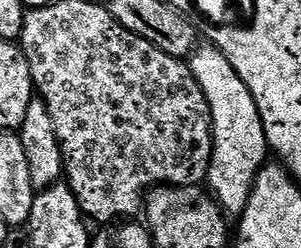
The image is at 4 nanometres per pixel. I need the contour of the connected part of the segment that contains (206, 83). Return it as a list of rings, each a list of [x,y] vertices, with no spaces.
[[[218,47],[203,48],[190,57],[191,73],[197,78],[211,111],[211,132],[215,135],[215,149],[211,155],[211,166],[207,171],[206,183],[211,184],[210,191],[214,199],[228,217],[243,215],[245,206],[251,197],[255,180],[263,165],[268,163],[269,149],[267,135],[257,110],[257,102],[247,83],[239,77],[237,70],[225,58]]]

